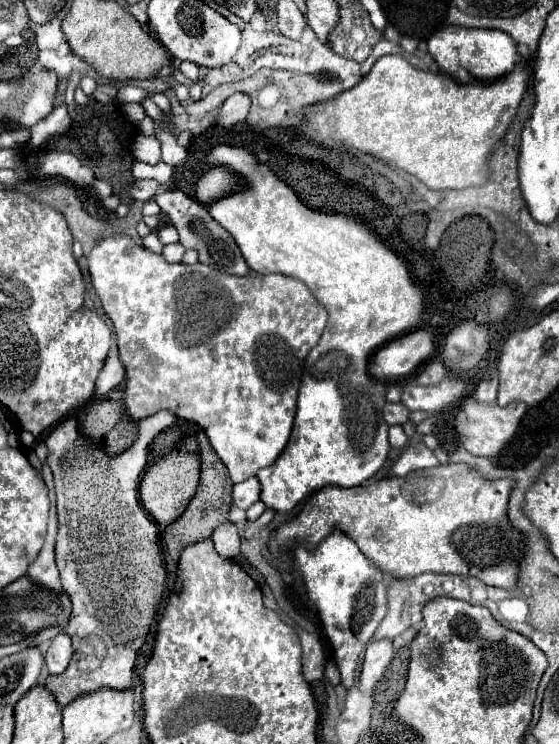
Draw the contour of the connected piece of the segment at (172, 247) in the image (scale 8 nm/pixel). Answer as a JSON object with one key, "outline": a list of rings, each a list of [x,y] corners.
{"outline":[[[170,243],[170,245],[166,245],[162,249],[162,255],[164,255],[164,259],[168,263],[180,263],[182,257],[184,257],[184,253],[186,253],[186,249],[180,243]]]}

